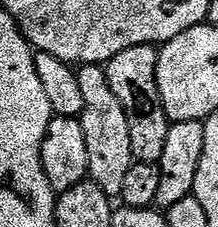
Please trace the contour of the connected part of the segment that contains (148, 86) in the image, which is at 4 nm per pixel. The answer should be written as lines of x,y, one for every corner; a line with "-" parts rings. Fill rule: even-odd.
152,43
136,45
132,49
124,49
124,53
116,53
116,57
112,57
104,65
108,85
112,93
116,93
128,117
128,137
132,141
132,153
140,163
158,164
160,157
164,157
164,140
168,137
171,125
156,81
158,52
159,48

